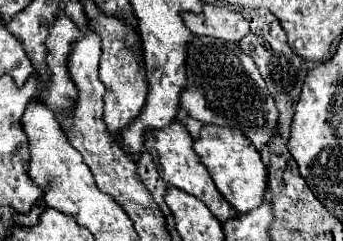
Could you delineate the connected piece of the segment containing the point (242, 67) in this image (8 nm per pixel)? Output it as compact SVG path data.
M191 35L187 43L185 69L187 85L181 93L181 105L187 109L187 113L201 123L239 129L261 153L273 137L279 111L269 95L261 71L257 71L257 63L253 63L253 59L249 59L249 55L245 55L237 43Z

